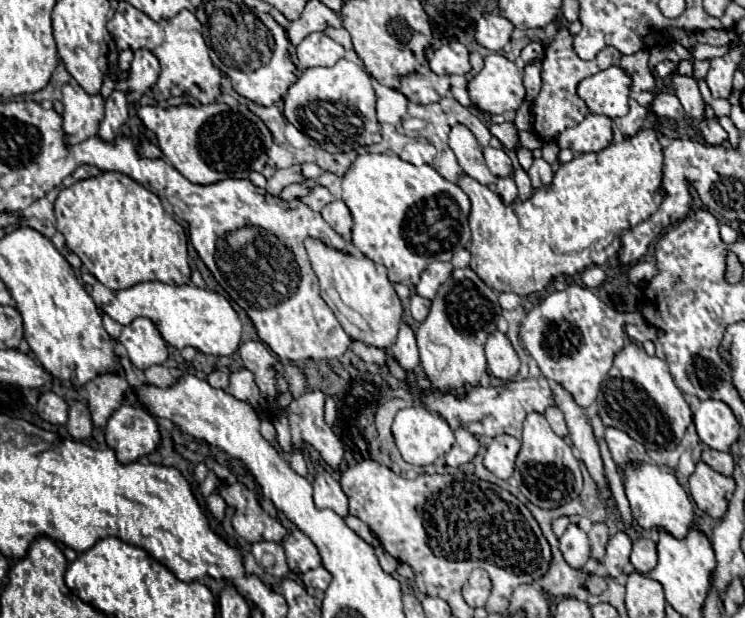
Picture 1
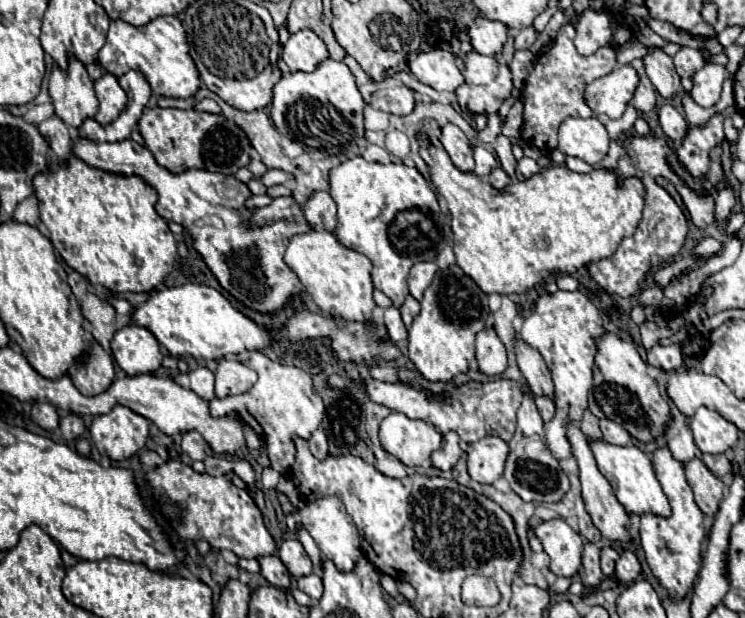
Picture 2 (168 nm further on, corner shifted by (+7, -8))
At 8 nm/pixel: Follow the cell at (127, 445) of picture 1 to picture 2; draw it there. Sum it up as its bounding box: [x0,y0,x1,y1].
[90,404,148,460]

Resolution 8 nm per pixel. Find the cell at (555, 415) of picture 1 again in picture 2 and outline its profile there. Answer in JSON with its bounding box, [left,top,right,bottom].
[534,396,556,422]

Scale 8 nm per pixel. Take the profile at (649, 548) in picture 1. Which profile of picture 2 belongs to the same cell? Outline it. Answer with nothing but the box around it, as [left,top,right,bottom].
[614,550,640,584]

